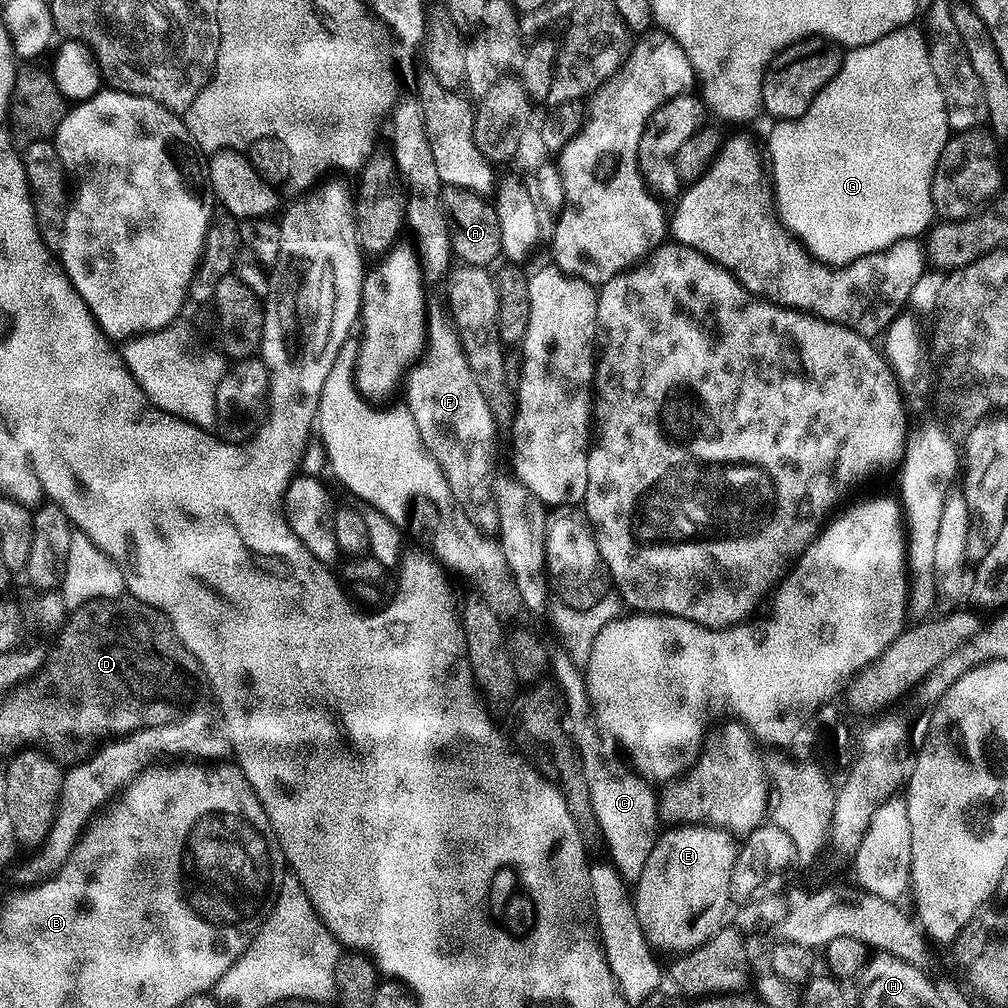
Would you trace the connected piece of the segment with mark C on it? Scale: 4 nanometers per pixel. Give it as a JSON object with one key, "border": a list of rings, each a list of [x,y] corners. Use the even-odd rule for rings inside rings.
{"border":[[[557,650],[551,653],[550,676],[564,698],[564,732],[580,753],[582,770],[588,779],[594,824],[600,827],[608,843],[608,850],[612,854],[610,860],[616,871],[625,881],[634,882],[642,874],[642,866],[646,866],[646,858],[650,858],[650,850],[654,850],[656,845],[657,793],[653,785],[625,759],[616,741],[597,724],[584,673],[568,657],[567,652]]]}

